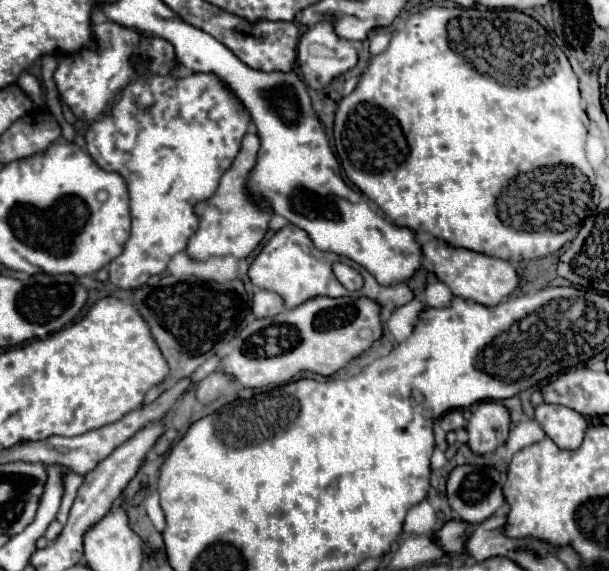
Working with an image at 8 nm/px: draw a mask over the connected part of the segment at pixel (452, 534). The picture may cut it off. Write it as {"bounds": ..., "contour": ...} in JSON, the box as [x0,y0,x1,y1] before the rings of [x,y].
{"bounds":[435,520,471,554],"contour":[[[449,520],[439,532],[435,532],[435,540],[439,542],[445,554],[455,554],[463,550],[469,530],[471,530],[469,524],[463,524],[461,520]]]}

